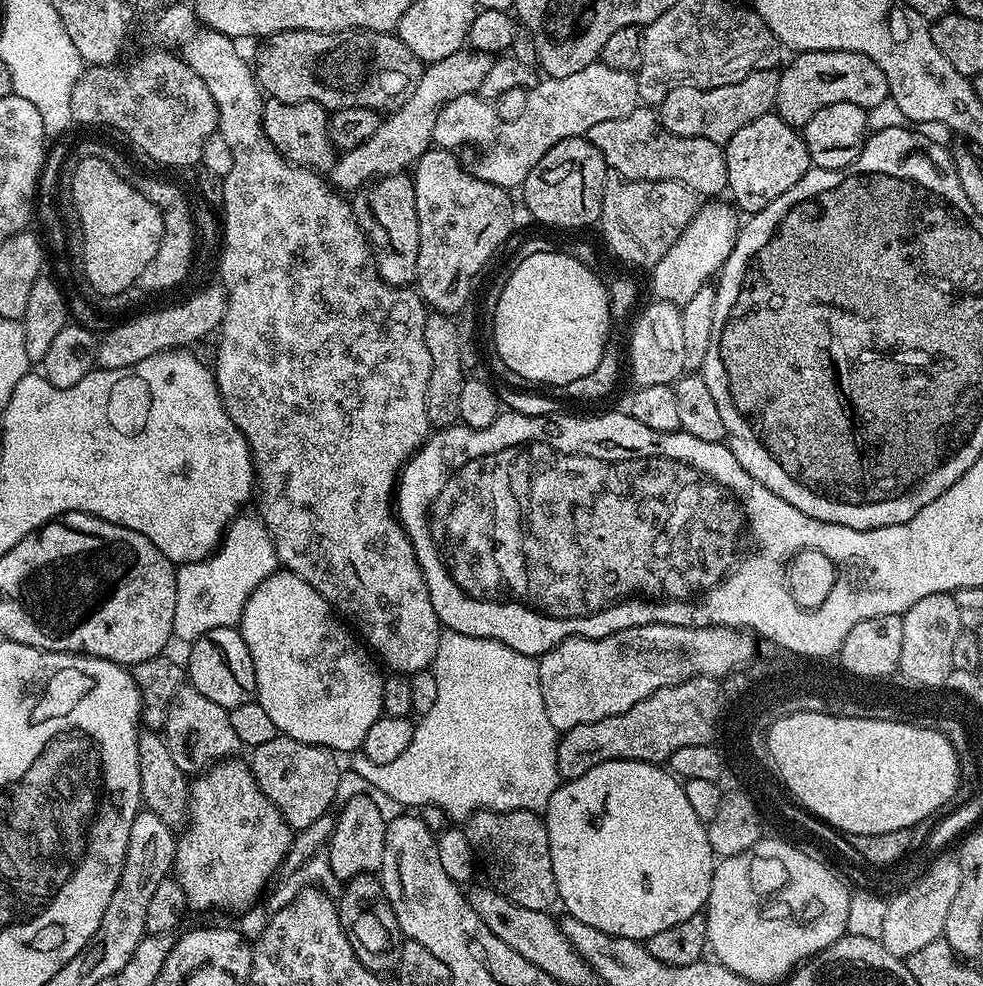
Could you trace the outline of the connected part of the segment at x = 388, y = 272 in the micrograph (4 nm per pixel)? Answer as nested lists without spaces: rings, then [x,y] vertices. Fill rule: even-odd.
[[[395,172],[392,176],[379,177],[363,190],[355,193],[351,201],[356,221],[374,253],[378,274],[387,284],[408,286],[416,279],[418,270],[418,210],[414,198],[414,181],[411,175]]]

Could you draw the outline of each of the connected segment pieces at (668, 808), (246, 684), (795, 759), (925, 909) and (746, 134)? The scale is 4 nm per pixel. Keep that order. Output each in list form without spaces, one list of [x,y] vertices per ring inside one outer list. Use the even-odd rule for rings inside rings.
[[[604,760],[598,766],[586,770],[586,774],[573,780],[563,781],[554,790],[542,819],[548,831],[550,862],[554,870],[554,882],[558,886],[559,903],[562,908],[564,904],[563,911],[569,916],[578,918],[578,922],[594,926],[594,930],[602,930],[602,934],[647,942],[651,936],[667,930],[669,926],[678,926],[678,922],[686,922],[686,918],[697,915],[707,905],[712,885],[712,871],[716,869],[717,861],[708,841],[705,821],[700,820],[698,814],[694,814],[684,793],[683,783],[673,776],[667,767],[637,760]]]
[[[239,627],[234,628],[219,628],[218,630],[210,630],[206,634],[202,634],[197,640],[191,641],[188,652],[188,664],[186,660],[186,680],[191,687],[198,690],[198,694],[206,694],[206,698],[210,698],[210,702],[218,702],[218,706],[229,709],[234,706],[242,706],[246,702],[256,700],[256,679],[254,678],[254,662],[250,658],[250,650],[246,650],[246,642],[242,638]]]
[[[830,714],[791,716],[766,730],[766,741],[778,765],[779,779],[796,788],[805,803],[812,804],[817,819],[825,824],[836,820],[849,837],[915,829],[915,824],[927,816],[935,817],[943,809],[952,784],[957,782],[952,748],[938,734],[916,732],[914,725],[864,724],[859,718],[830,718]]]
[[[959,859],[934,861],[932,869],[917,882],[916,888],[905,887],[895,893],[896,897],[891,897],[888,906],[890,918],[883,926],[880,943],[886,946],[886,950],[890,950],[890,954],[906,958],[914,954],[914,950],[922,950],[922,946],[941,939],[946,910],[950,910],[950,902],[954,902],[954,894],[961,882]]]
[[[775,111],[767,112],[762,118],[754,118],[750,126],[742,126],[734,138],[723,145],[728,175],[728,192],[731,203],[741,213],[761,212],[774,198],[786,194],[808,173],[810,161],[806,142],[797,129],[791,128]]]

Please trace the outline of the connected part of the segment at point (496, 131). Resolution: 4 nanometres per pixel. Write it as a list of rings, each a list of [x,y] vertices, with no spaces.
[[[602,63],[586,66],[586,70],[578,70],[574,74],[566,74],[566,78],[544,78],[533,88],[527,89],[524,109],[513,120],[503,120],[496,116],[495,103],[483,100],[479,94],[471,92],[462,94],[462,98],[448,100],[442,106],[434,124],[431,143],[438,148],[446,148],[449,152],[462,154],[467,167],[478,178],[490,182],[499,188],[519,189],[525,178],[542,162],[542,154],[546,154],[558,142],[575,136],[587,137],[590,126],[598,122],[610,122],[610,118],[626,118],[641,103],[638,86],[633,73],[626,70],[614,70]]]

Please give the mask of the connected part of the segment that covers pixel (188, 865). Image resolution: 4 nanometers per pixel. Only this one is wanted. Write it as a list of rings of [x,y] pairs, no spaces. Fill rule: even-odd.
[[[240,758],[219,761],[191,781],[186,827],[176,841],[174,879],[182,886],[189,909],[208,912],[211,908],[225,908],[228,912],[240,912],[255,902],[280,864],[282,868],[293,839],[293,829],[262,794],[251,767]]]

